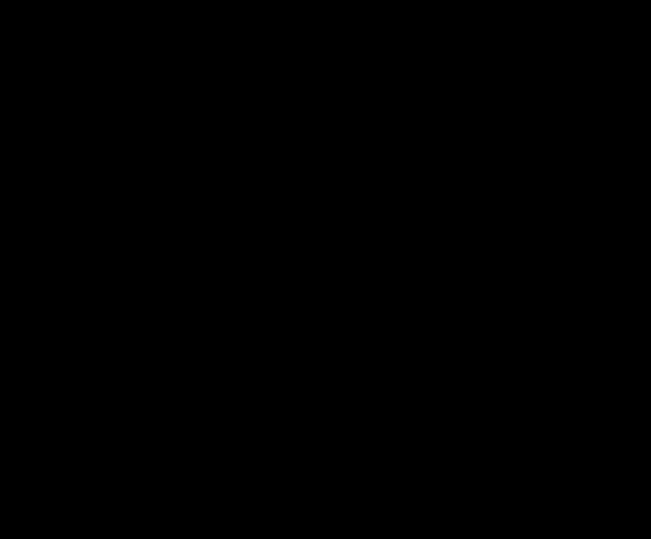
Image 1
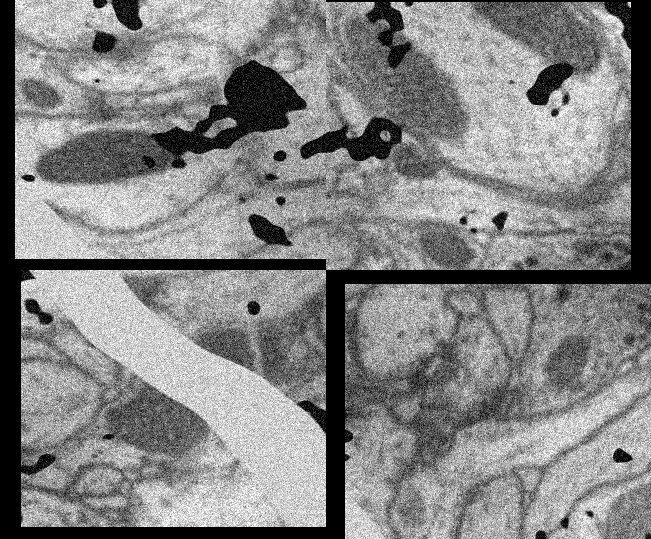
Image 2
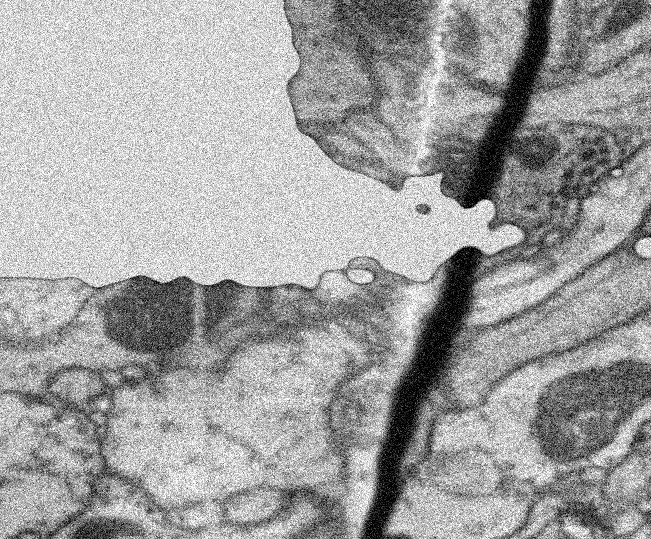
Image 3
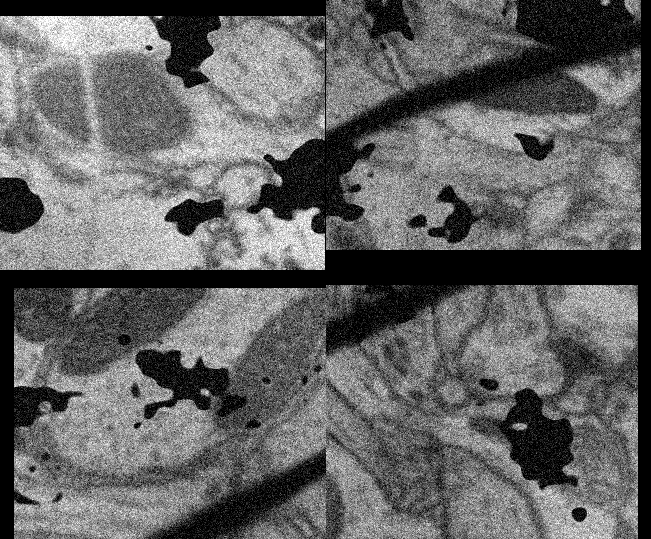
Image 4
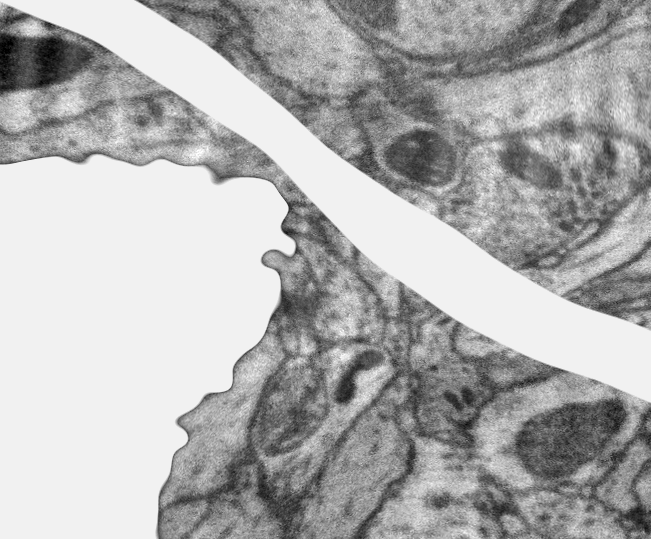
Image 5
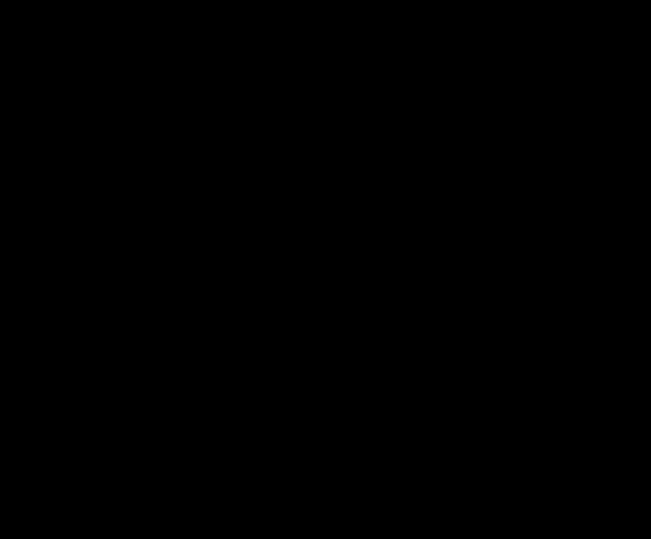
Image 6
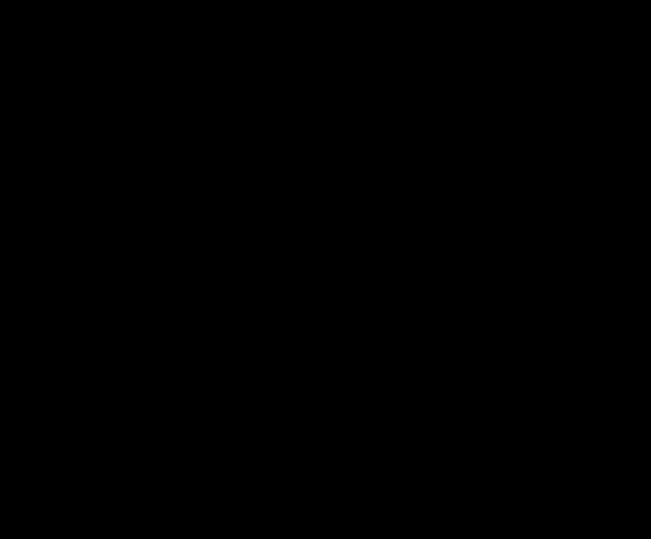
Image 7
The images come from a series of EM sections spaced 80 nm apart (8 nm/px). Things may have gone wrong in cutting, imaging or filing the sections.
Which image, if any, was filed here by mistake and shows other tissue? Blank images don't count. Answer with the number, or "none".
none

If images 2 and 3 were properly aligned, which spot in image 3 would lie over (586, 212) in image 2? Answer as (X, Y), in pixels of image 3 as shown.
(550, 109)

